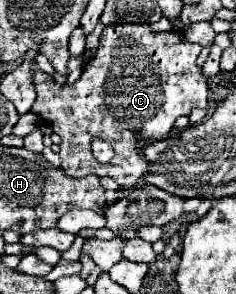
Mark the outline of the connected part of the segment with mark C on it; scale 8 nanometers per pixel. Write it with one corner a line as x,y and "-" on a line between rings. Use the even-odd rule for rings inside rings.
117,24
103,30
95,56
85,64
81,76
73,84
63,84
63,86
57,84
53,76
45,74
33,60
31,72
33,72
37,100
31,112
43,118
53,128
53,132
61,136
59,156
63,170
75,178
95,172
97,176
111,176
123,188
135,186
149,170
147,160
143,158
141,152
147,146
143,142
151,144
161,138
167,138
169,130
173,128
179,116
191,114
193,108
207,108
207,80
195,62
199,52
201,46
187,42
177,30
155,34
147,24
-
93,136
107,140
115,148
115,158
109,164
99,164
93,158
89,146

